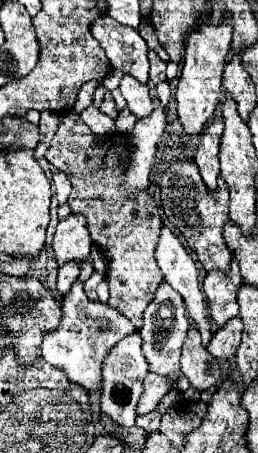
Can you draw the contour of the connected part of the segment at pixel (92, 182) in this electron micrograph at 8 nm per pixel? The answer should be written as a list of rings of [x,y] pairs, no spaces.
[[[68,111],[60,117],[60,125],[50,141],[46,159],[70,179],[72,193],[68,197],[68,205],[72,207],[72,213],[80,213],[88,219],[92,241],[100,245],[100,249],[108,257],[108,307],[118,309],[132,321],[134,329],[138,331],[142,315],[148,303],[152,303],[156,287],[160,287],[160,283],[164,281],[154,257],[162,221],[150,191],[140,191],[132,201],[124,199],[120,193],[122,177],[130,163],[128,151],[130,147],[122,135],[112,135],[104,143],[96,143],[90,127],[80,119],[80,115]]]

